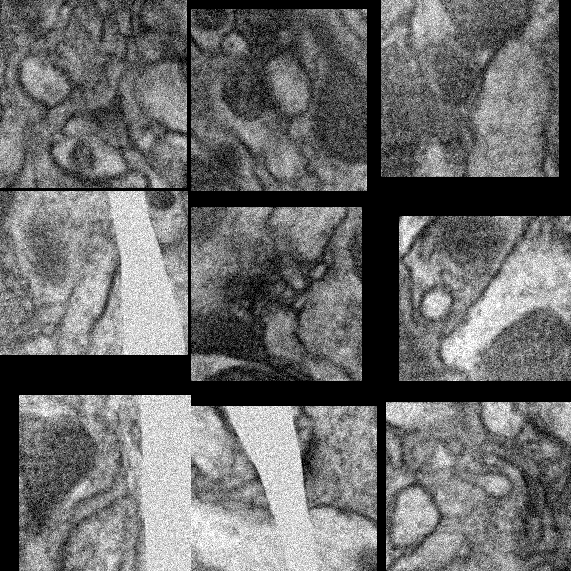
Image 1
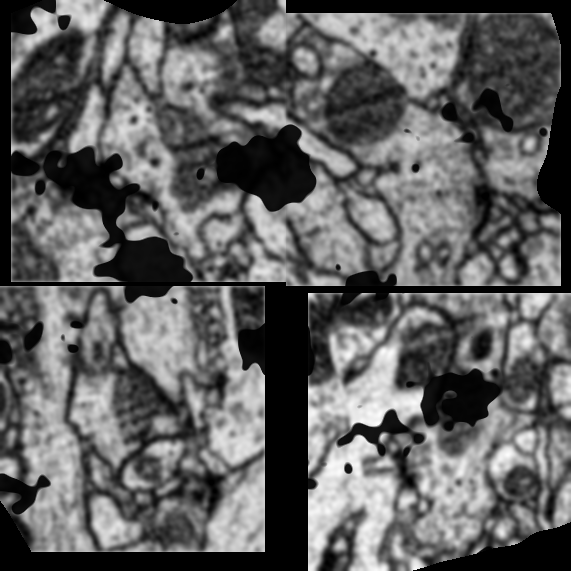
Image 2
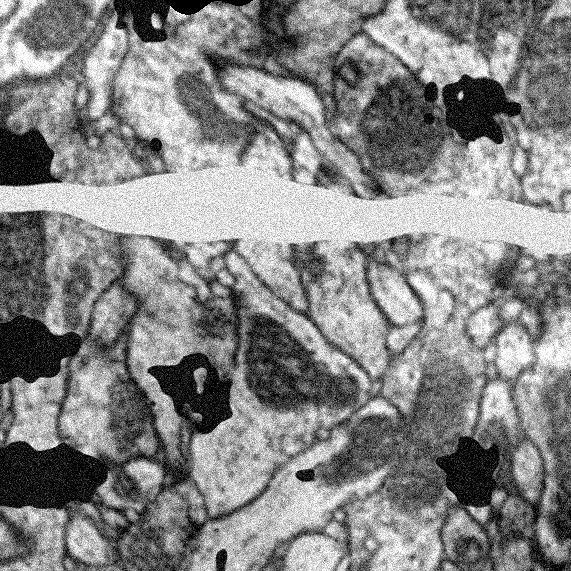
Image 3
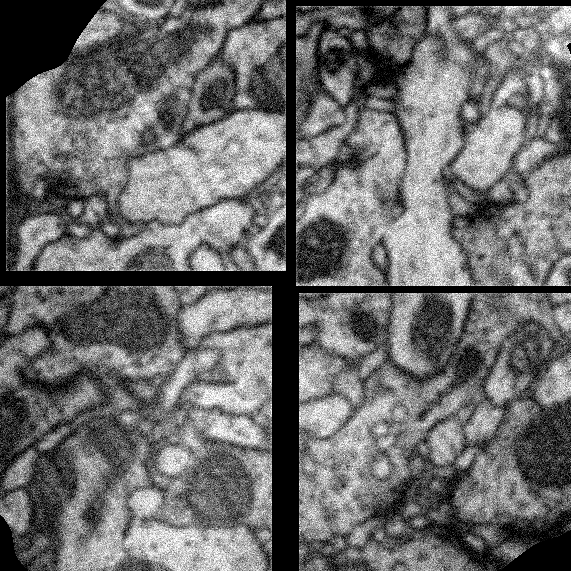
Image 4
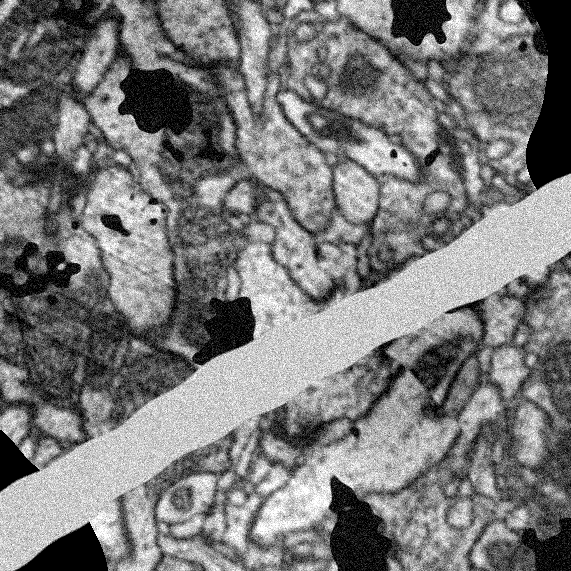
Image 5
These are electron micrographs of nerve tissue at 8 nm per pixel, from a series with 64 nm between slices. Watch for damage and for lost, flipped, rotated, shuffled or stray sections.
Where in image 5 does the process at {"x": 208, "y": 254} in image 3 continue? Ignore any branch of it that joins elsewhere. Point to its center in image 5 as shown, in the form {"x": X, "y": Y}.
{"x": 242, "y": 197}

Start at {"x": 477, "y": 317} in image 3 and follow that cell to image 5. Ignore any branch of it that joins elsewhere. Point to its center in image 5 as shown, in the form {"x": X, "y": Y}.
{"x": 501, "y": 314}

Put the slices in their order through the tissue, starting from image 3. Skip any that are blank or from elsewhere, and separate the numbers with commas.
3, 2, 4, 1, 5

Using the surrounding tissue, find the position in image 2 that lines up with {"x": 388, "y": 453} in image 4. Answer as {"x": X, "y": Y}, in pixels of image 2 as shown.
{"x": 443, "y": 230}

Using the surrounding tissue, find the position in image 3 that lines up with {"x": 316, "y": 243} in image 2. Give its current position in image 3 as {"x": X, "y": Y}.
{"x": 329, "y": 312}

